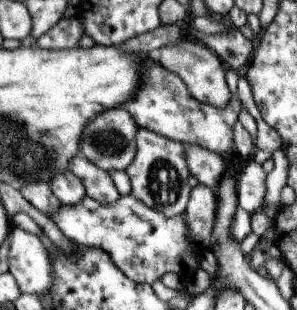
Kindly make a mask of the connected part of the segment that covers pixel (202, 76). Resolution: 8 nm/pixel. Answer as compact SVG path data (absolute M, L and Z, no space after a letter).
M182 38L176 43L158 49L154 57L160 66L180 77L190 96L198 102L222 109L232 99L224 78L227 68L209 48L200 42L192 42Z

